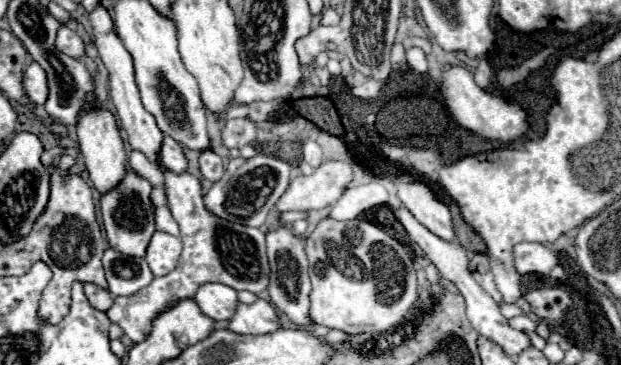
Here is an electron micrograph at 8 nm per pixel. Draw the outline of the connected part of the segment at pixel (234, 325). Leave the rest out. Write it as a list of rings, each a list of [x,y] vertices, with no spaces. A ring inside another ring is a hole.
[[[258,300],[254,304],[240,304],[228,328],[238,334],[266,334],[276,332],[280,328],[280,320],[270,302]]]

